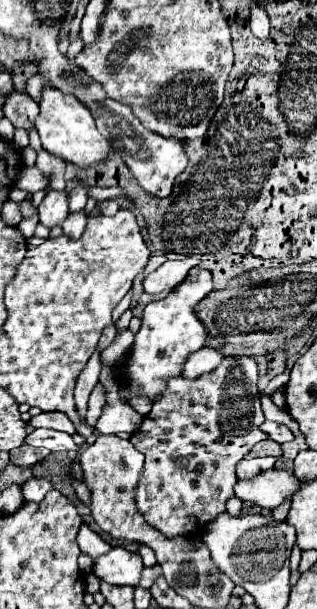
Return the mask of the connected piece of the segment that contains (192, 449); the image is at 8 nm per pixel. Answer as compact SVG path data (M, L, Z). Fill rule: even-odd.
M225 357L219 367L199 379L177 377L169 381L165 395L161 395L143 425L131 435L131 443L145 455L145 469L135 489L135 501L145 521L167 537L195 537L201 535L205 525L217 515L225 513L227 499L235 497L233 485L239 481L235 465L263 439L267 433L259 429L265 421L259 391L257 391L257 365L251 357Z

